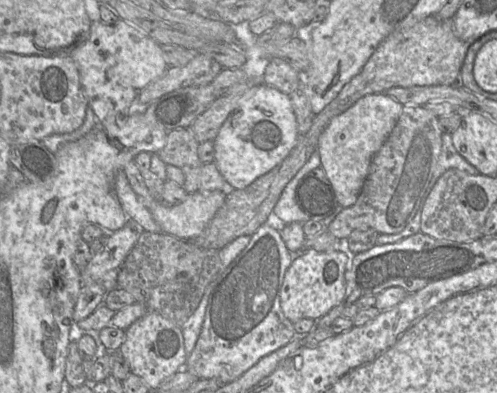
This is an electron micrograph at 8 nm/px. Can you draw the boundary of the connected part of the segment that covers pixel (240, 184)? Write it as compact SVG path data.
M266 84L252 86L227 117L215 139L214 163L233 189L244 189L277 166L299 138L289 95Z

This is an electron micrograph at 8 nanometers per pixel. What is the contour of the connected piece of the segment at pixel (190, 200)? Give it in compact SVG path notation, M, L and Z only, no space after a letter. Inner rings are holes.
M134 160L127 163L123 169L138 200L149 210L161 232L181 240L191 241L201 235L225 201L226 195L221 191L198 191L189 194L183 202L168 205L150 195Z

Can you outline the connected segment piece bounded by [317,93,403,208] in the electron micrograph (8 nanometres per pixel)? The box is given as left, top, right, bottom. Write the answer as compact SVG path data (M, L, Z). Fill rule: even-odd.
M385 93L366 95L334 117L319 137L317 151L321 167L342 208L351 207L358 199L371 161L392 132L403 105Z

